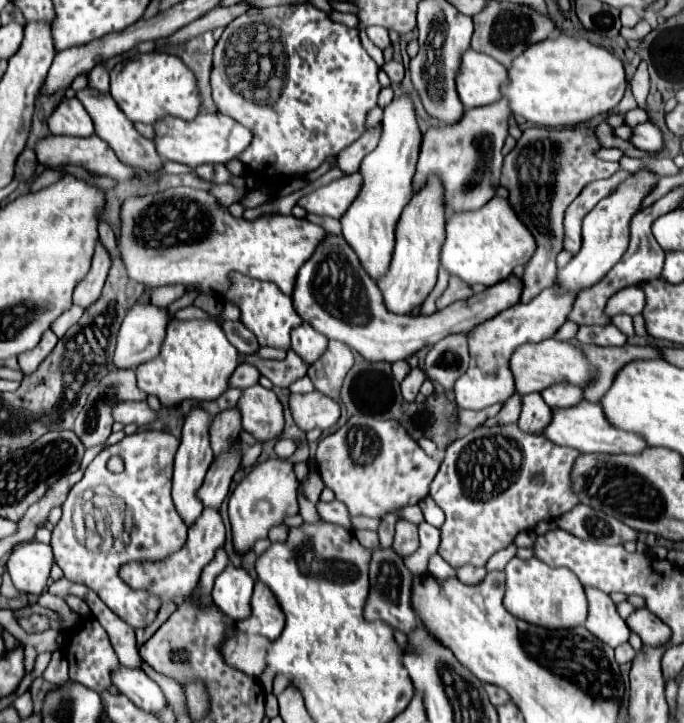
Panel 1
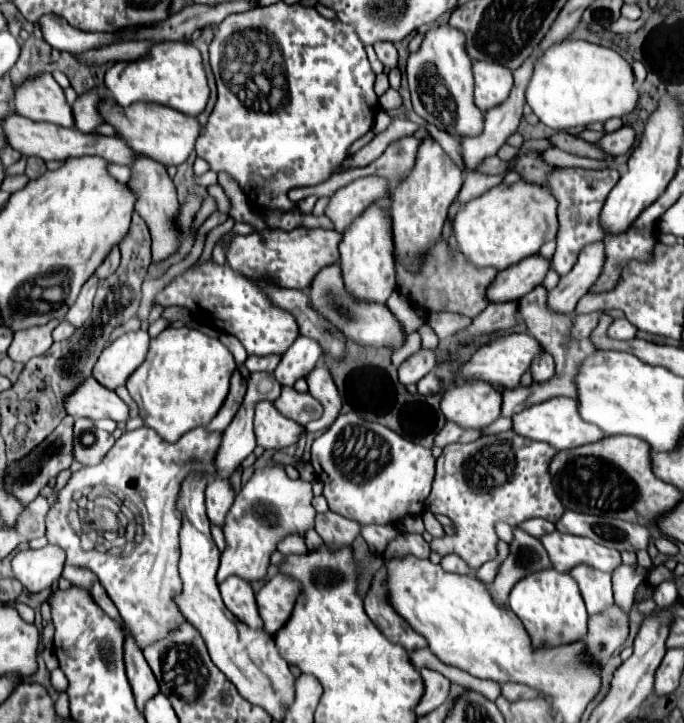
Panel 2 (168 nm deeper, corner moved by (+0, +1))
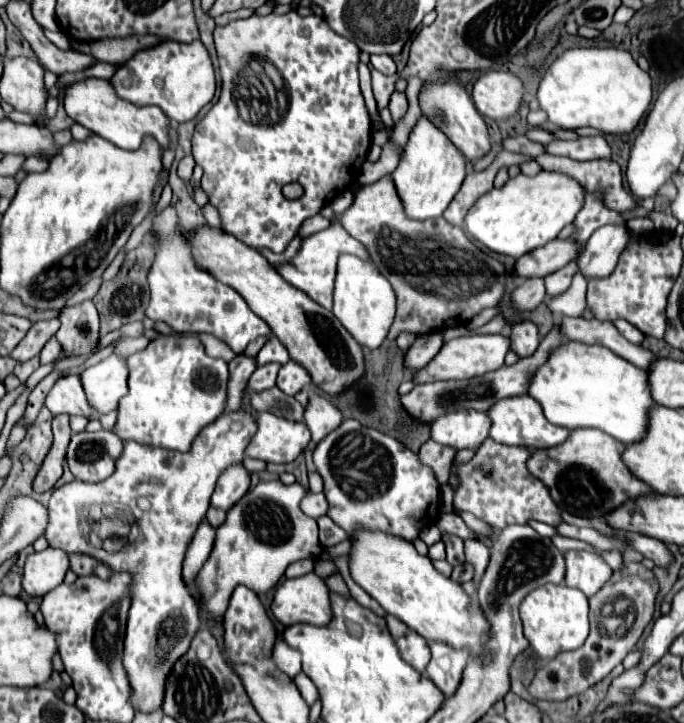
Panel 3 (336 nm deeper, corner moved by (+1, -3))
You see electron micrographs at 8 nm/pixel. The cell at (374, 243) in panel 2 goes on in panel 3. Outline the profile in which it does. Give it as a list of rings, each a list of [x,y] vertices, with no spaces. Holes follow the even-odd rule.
[[[353,254],[339,256],[333,314],[361,346],[377,348],[387,338],[395,318],[395,294],[389,280],[379,272],[373,258],[361,260]]]

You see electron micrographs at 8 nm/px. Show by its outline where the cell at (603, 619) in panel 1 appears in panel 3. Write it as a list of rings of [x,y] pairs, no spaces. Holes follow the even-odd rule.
[[[565,552],[565,562],[565,584],[579,588],[587,598],[595,596],[613,576],[607,562],[601,556],[591,556],[589,552]]]

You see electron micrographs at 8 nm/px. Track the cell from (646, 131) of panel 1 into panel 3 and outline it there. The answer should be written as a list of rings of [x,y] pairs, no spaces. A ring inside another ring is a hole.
[[[589,136],[579,140],[557,140],[547,144],[547,154],[567,156],[571,160],[597,160],[611,158],[611,146],[603,136]]]

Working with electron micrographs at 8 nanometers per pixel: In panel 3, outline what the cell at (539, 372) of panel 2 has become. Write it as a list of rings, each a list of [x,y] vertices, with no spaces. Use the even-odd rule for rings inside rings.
[[[533,322],[515,324],[509,338],[511,338],[513,352],[519,358],[527,358],[539,348],[539,334],[537,334],[537,326]]]

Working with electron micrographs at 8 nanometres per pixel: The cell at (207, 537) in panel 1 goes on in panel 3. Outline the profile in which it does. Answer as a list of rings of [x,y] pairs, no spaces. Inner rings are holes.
[[[237,464],[235,468],[229,468],[217,480],[217,488],[211,496],[211,506],[227,512],[249,490],[249,482],[251,482],[251,476],[243,468],[243,464]]]

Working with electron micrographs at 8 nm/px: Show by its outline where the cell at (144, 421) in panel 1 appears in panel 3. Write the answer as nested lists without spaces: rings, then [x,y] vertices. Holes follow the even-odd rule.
[[[69,374],[65,378],[59,378],[51,392],[47,394],[45,406],[51,410],[53,416],[57,414],[69,414],[69,416],[85,416],[89,420],[99,420],[101,414],[89,404],[81,378],[77,374]]]

